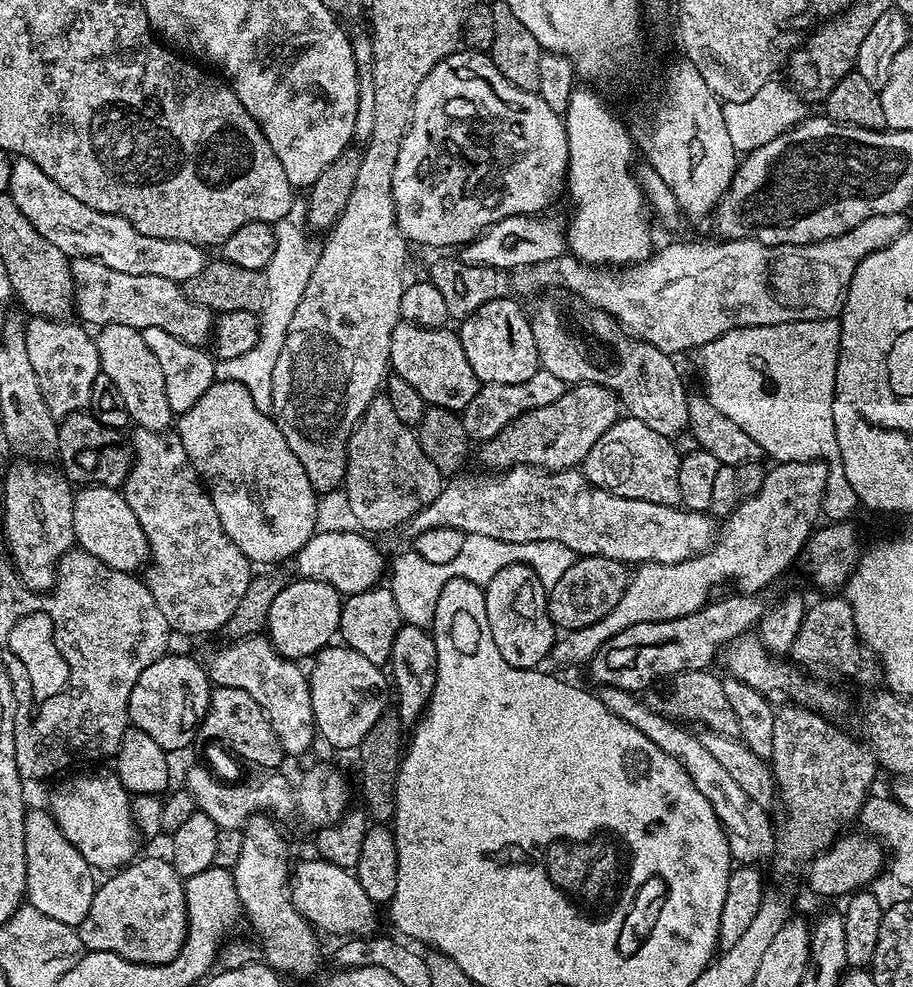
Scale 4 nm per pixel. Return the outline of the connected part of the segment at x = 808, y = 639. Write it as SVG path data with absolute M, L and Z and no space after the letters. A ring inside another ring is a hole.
M847 599L820 600L804 613L804 621L792 643L791 659L797 665L808 668L837 668L844 676L857 680L860 684L879 681L882 669L875 656L862 643L856 623L854 610ZM805 664L805 665L804 665ZM808 667L808 668L807 668Z

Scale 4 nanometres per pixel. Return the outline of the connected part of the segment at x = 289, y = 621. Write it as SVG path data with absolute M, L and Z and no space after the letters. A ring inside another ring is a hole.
M296 578L293 581L293 584L292 581L285 583L284 588L278 594L278 598L274 598L274 602L270 604L266 636L267 639L271 640L273 648L281 652L287 660L300 662L303 661L303 656L315 657L317 652L329 647L337 639L340 630L342 593L334 590L334 586L330 586L326 582L303 578Z

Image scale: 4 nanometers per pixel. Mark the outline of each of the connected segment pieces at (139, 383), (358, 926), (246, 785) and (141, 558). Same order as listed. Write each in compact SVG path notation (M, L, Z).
M106 324L95 333L94 339L100 359L100 371L118 386L126 402L126 410L130 410L131 423L155 432L171 429L174 414L170 410L170 401L166 398L162 366L158 366L158 358L154 358L150 346L146 346L143 331L130 326Z
M311 859L302 861L297 868L295 865L290 872L290 891L297 910L321 933L329 932L338 938L371 937L377 931L378 908L366 898L366 890L362 890L355 874L325 860Z
M196 764L188 772L186 787L194 798L197 812L206 814L216 827L226 830L243 829L253 816L271 814L277 821L284 822L288 815L296 812L296 794L293 781L288 781L280 770L256 770L249 780L241 784L227 784L202 765Z
M97 484L81 487L74 495L74 534L79 551L94 554L98 562L106 562L114 570L136 574L149 563L146 534L142 534L142 526L138 526L123 491Z

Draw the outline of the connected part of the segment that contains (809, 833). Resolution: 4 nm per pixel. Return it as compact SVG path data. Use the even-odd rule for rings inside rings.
M795 702L785 703L775 709L773 752L770 765L778 789L778 800L784 803L784 821L779 821L776 833L776 872L788 876L796 867L807 865L819 852L832 847L848 823L860 815L860 808L870 795L868 787L878 773L876 755L867 743L855 740L848 732L843 732L836 724L831 724L827 715L814 712L807 706Z

